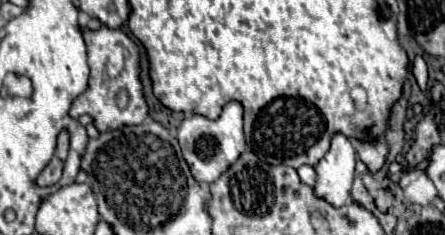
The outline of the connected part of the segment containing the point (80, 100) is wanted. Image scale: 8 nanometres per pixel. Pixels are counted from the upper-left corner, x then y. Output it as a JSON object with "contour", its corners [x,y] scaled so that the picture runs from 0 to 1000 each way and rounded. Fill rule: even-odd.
{"contour":[[[227,106],[218,132],[182,115],[191,191],[196,191],[196,251],[204,285],[200,370],[169,421],[160,455],[160,498],[173,506],[178,489],[200,489],[209,532],[222,557],[254,557],[285,532],[312,532],[330,506],[330,438],[321,421],[321,379],[312,353],[312,209],[308,191],[272,132],[245,123]]]}

